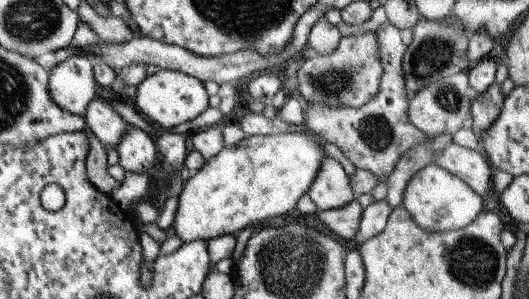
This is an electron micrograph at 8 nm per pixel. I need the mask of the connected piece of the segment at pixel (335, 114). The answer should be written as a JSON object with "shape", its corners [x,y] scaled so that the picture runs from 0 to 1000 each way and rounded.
{"shape":[[[728,70],[709,107],[711,140],[715,140],[715,194],[718,194],[722,227],[711,318],[681,361],[658,361],[658,355],[635,361],[635,355],[590,348],[578,361],[573,408],[594,448],[605,448],[614,475],[635,488],[671,565],[703,575],[715,612],[726,612],[760,515],[779,488],[805,475],[809,455],[779,425],[769,395],[773,321],[760,281],[764,254],[760,254],[756,201],[760,201],[767,154],[777,140],[777,100],[747,94]]]}

